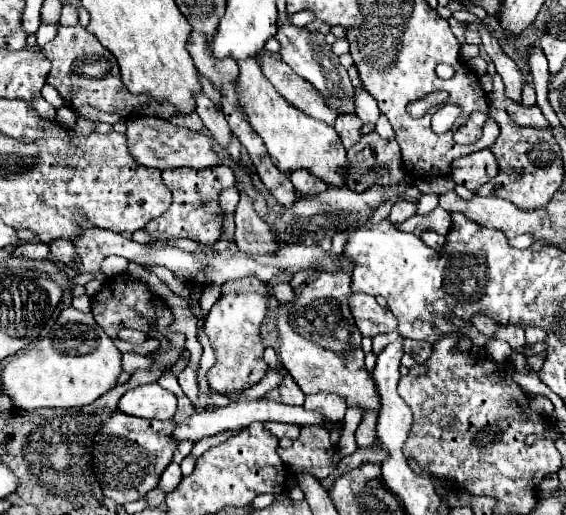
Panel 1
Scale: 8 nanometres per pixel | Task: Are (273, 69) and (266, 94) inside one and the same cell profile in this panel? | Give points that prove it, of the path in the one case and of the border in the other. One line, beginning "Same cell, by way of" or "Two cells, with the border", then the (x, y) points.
Two cells, with the border (258, 59), (266, 79), (272, 83), (274, 89), (290, 105), (307, 113), (314, 119), (325, 121), (326, 125), (334, 126)

